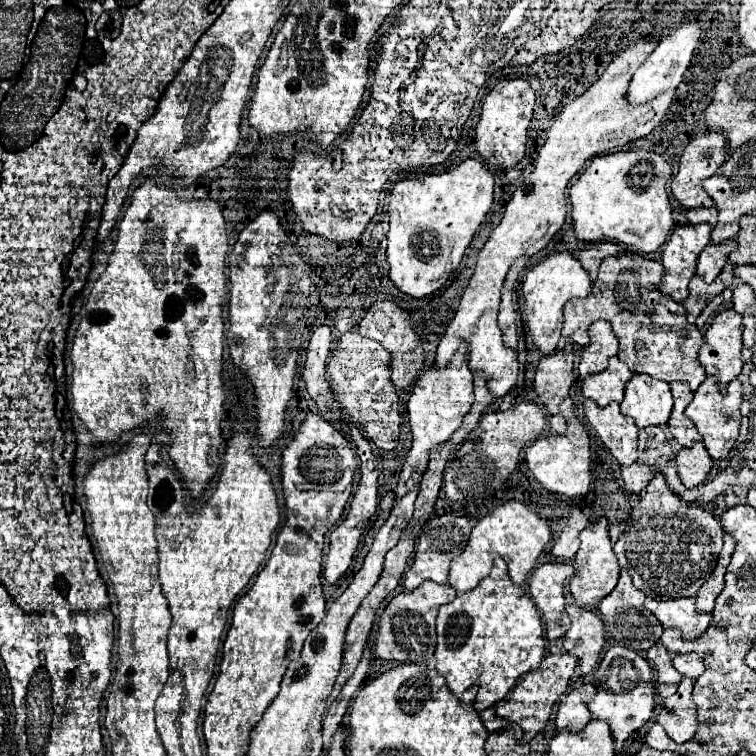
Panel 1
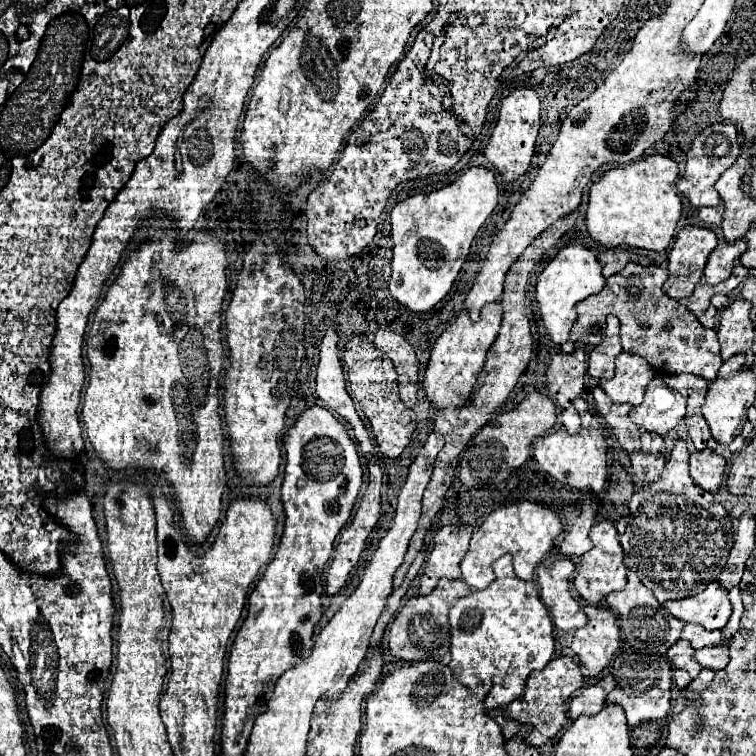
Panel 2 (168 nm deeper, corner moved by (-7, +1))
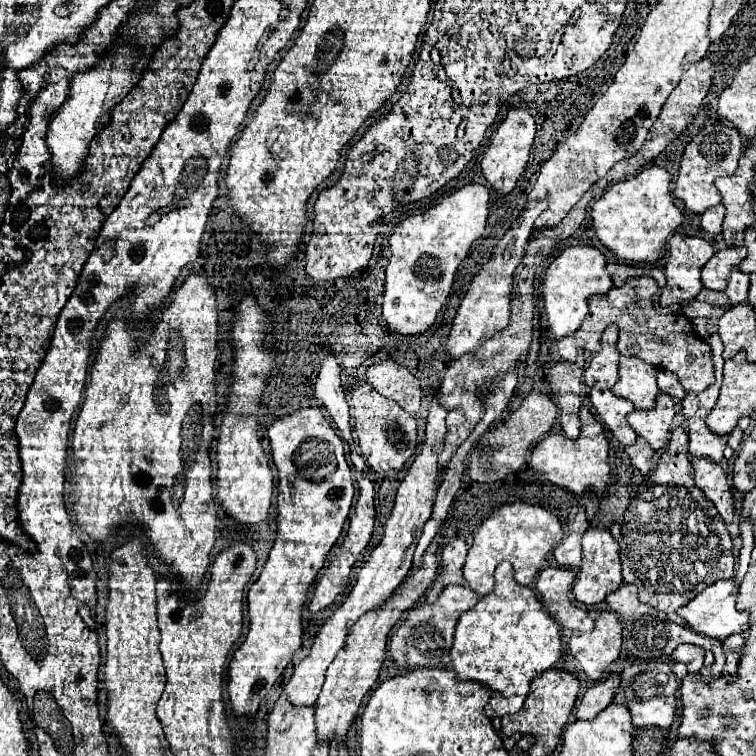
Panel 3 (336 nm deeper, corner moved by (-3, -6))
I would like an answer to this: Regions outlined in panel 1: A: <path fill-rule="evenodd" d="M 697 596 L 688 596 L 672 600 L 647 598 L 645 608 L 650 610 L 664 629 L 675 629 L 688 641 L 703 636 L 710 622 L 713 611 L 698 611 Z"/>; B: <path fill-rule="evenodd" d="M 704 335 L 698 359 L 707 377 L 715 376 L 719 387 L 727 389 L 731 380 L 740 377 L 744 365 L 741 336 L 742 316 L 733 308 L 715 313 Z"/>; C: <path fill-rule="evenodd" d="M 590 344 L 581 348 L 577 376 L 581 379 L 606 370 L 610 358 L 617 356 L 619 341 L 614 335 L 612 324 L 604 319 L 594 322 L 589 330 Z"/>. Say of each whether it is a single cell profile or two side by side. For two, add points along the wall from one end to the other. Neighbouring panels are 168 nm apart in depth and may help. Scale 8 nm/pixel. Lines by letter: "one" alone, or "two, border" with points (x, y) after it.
A: one
B: one
C: one

